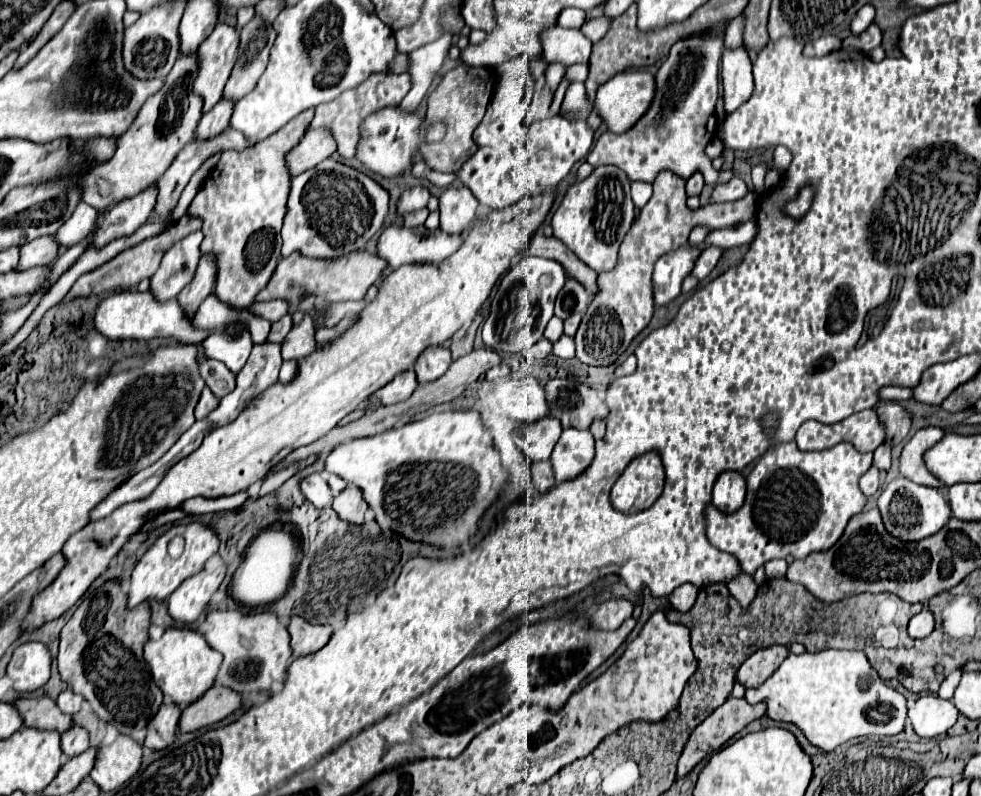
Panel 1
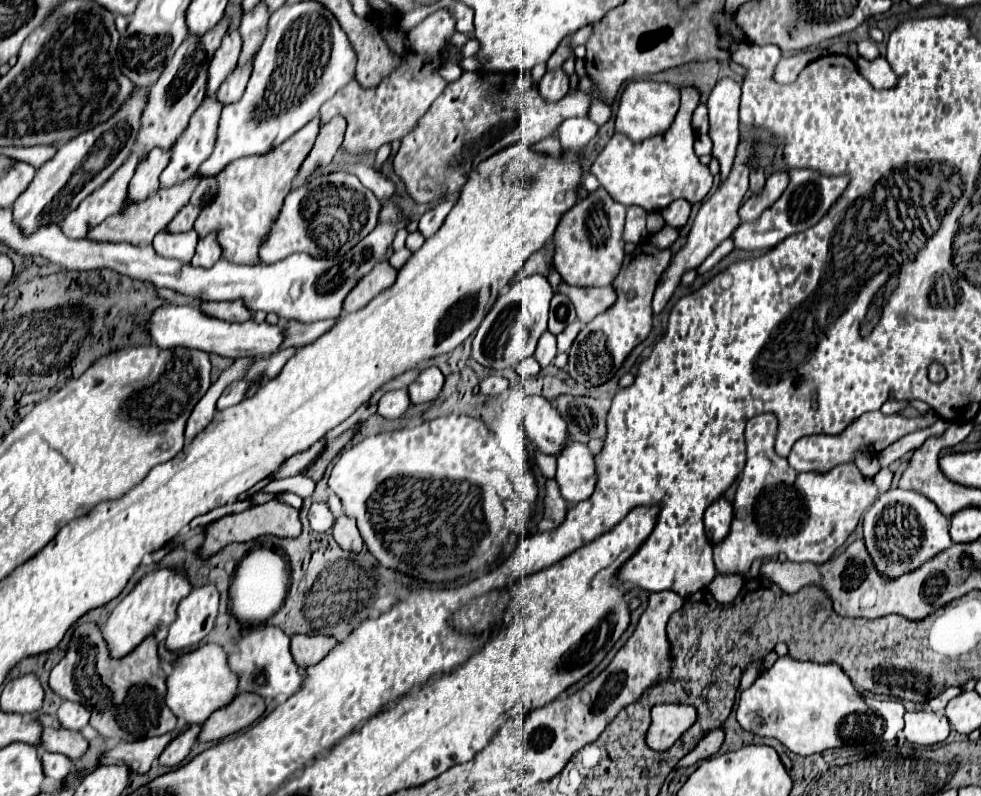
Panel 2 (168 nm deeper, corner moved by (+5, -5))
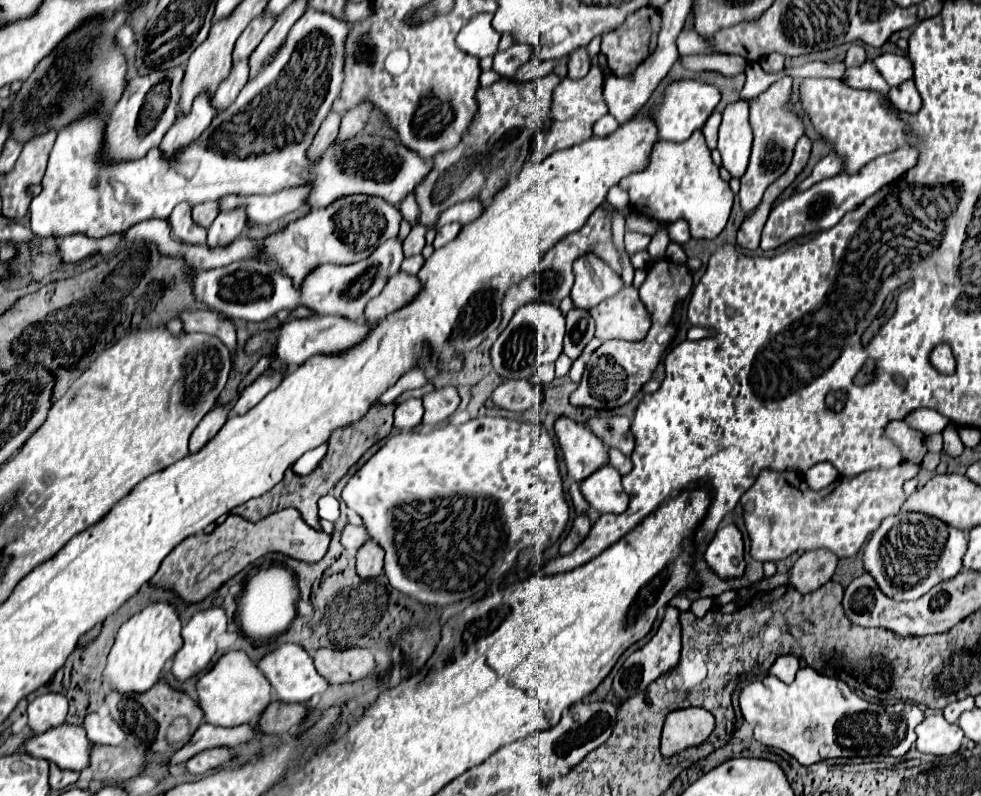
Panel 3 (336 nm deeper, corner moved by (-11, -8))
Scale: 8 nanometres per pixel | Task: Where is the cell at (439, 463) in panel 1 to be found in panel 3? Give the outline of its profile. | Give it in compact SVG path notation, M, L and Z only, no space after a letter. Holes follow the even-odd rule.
M490 415L462 425L434 427L428 433L400 431L388 437L348 479L342 499L362 517L368 535L386 551L384 571L390 585L426 605L482 597L488 585L504 577L520 551L528 547L533 548L535 561L542 562L546 547L562 535L570 517L550 433L544 427Z

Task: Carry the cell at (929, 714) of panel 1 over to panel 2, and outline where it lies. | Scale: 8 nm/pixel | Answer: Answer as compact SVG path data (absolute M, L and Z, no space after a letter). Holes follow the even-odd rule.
M906 712L904 714L904 736L912 744L932 746L940 744L950 734L950 724L946 716L936 712Z

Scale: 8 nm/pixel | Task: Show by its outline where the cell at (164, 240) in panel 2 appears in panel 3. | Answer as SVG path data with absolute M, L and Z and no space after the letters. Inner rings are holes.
M180 203L176 205L176 209L170 213L168 223L172 227L172 235L184 243L190 245L204 245L206 243L206 229L196 227L196 223L190 217L190 205L188 203Z

